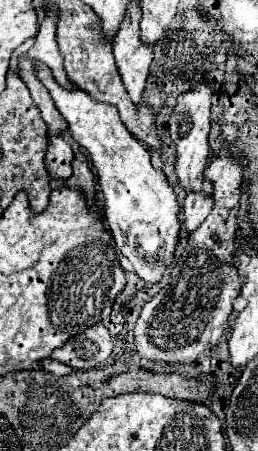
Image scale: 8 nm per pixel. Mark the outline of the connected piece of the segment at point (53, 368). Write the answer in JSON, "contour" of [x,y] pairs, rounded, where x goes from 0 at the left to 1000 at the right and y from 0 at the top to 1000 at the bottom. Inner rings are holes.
{"contour":[[[174,794],[167,803],[167,816],[198,829],[221,829],[221,834],[244,834],[244,829],[275,829],[283,816],[260,816],[260,807],[236,807],[229,798],[205,798],[205,794]]]}

